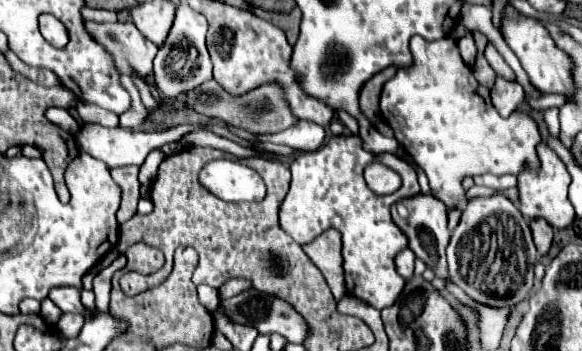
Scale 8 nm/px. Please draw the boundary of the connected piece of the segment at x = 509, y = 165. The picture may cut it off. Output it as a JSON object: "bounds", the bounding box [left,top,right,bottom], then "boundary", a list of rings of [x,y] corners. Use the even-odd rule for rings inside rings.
{"bounds":[381,35,541,207],"boundary":[[[415,35],[411,39],[411,55],[413,65],[397,69],[395,77],[389,79],[381,93],[381,117],[393,129],[395,139],[403,145],[403,149],[415,159],[415,163],[425,171],[431,189],[435,195],[449,207],[465,207],[463,201],[463,187],[461,181],[465,177],[475,175],[519,175],[525,169],[537,169],[537,145],[541,143],[541,133],[531,115],[525,111],[515,109],[507,119],[499,115],[493,107],[491,99],[483,97],[479,91],[479,81],[473,77],[471,69],[463,63],[457,41],[451,37],[443,37],[439,41],[425,41],[423,37]]]}

